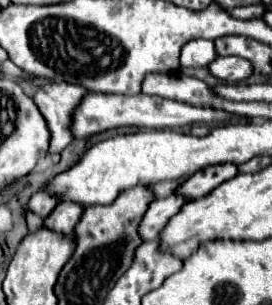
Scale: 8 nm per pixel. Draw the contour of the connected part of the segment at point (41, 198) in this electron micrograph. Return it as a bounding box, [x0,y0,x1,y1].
[29,191,59,217]

